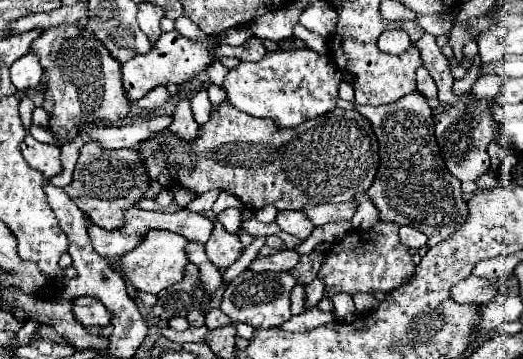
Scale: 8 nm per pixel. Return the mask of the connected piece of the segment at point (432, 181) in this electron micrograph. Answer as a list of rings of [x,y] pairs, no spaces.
[[[413,91],[389,105],[355,105],[355,109],[369,119],[381,147],[381,167],[367,191],[367,197],[379,209],[381,219],[421,229],[429,237],[427,247],[449,239],[457,227],[467,223],[469,209],[463,199],[461,181],[455,175],[449,175],[449,169],[441,159],[433,131],[435,121],[425,95]]]

